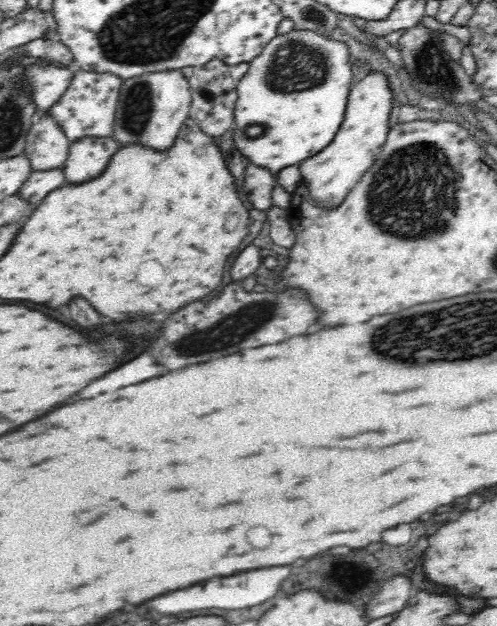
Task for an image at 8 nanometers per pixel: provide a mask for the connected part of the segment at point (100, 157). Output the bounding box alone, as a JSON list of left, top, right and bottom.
[63,136,119,183]

